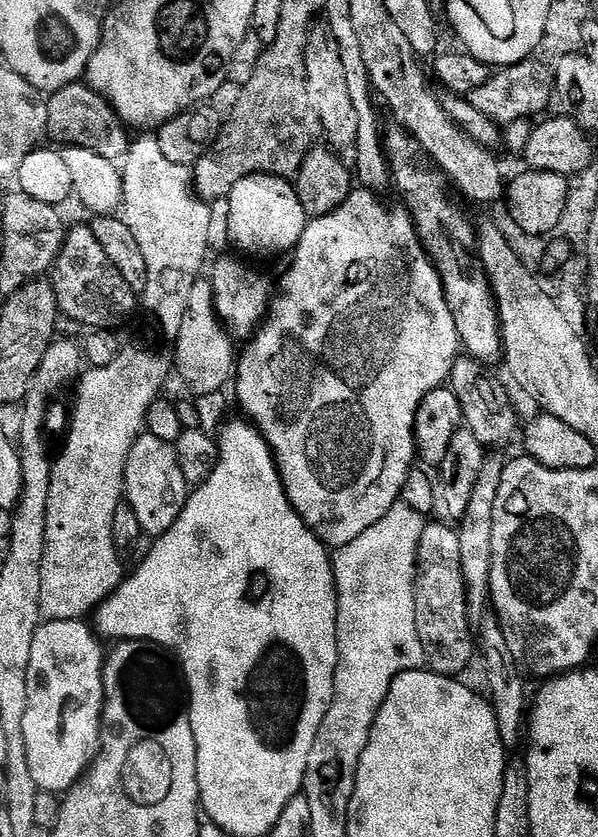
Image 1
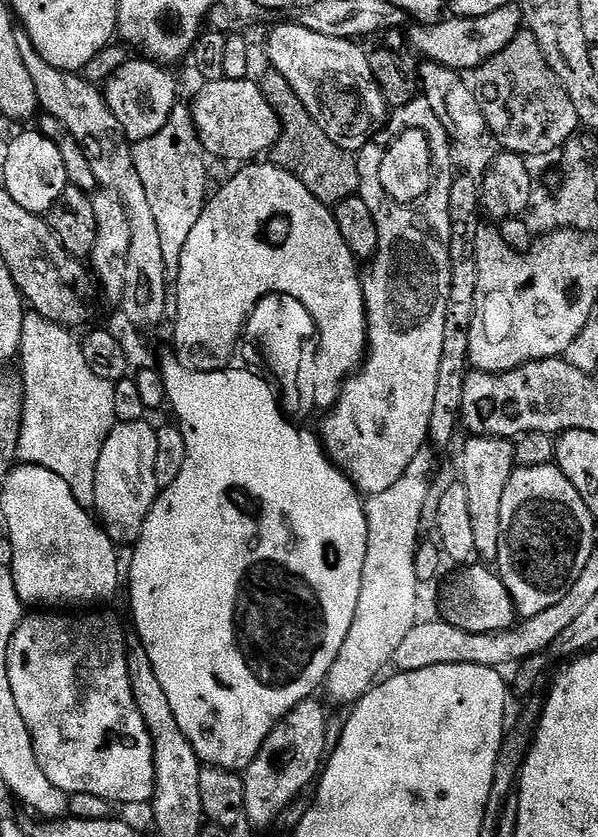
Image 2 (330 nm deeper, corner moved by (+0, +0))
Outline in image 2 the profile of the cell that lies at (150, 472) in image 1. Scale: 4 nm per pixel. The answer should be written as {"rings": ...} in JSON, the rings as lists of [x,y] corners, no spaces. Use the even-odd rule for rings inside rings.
{"rings":[[[147,419],[125,424],[117,423],[102,446],[102,454],[98,454],[94,478],[94,516],[105,534],[117,546],[135,545],[136,540],[142,534],[142,526],[146,522],[148,511],[154,506],[157,496],[162,491],[158,486],[158,478],[154,478],[154,462],[158,455],[156,428],[148,423]]]}

